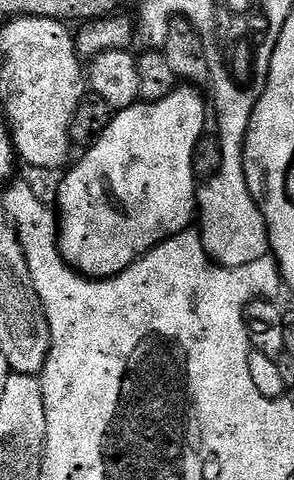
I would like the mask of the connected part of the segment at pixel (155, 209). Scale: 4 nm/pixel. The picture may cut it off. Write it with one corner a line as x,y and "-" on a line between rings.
180,85
176,90
171,91
166,97
162,97
157,103
136,102
133,107
125,107
117,110
112,116
112,123
100,134
99,139
87,148
88,151
80,160
67,168
64,180
60,183
60,207
58,206
58,234
60,236
60,251
64,254
64,259
70,266
75,267
81,275
90,279
110,279
114,275
120,275
131,263
136,263
146,254
152,251
169,239
171,235
176,235
193,222
196,211
196,196
198,194
198,180
192,168
192,158
194,149
198,141
205,134
204,118
209,118
210,111
204,108
204,99
199,95
197,88
192,85

